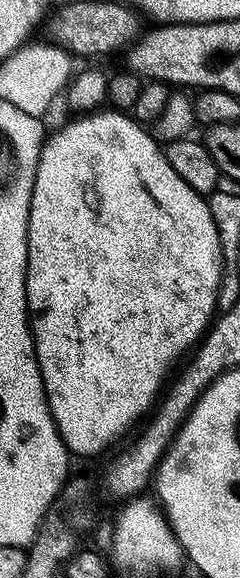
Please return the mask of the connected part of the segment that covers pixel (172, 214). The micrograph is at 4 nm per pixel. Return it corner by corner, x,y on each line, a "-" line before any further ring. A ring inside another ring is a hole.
111,108
84,112
73,118
76,118
73,122
66,123
61,130
44,138
40,157
35,159
36,179
28,221
26,296
32,339
36,345
36,363
48,397
48,407
52,419
56,421
64,447
69,455
76,456
102,453
107,446
114,445
144,413
147,415
153,409
154,403
165,389
164,377
167,376
168,369
199,343
214,321
222,287
223,256
207,197
190,188
190,184
186,184
186,180
182,180
182,176
178,176
178,172
170,168
170,160
161,143
141,123
127,113

